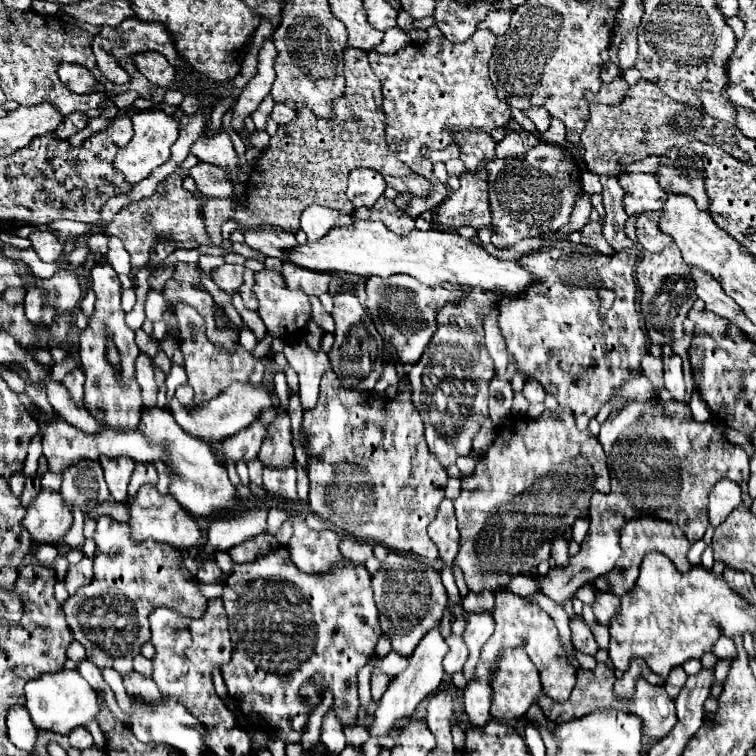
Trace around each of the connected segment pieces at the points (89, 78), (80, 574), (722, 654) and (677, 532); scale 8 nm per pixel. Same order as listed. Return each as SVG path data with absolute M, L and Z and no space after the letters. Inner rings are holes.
M59 64L57 74L61 82L65 82L67 88L75 93L91 93L97 84L94 75L81 64Z
M85 556L79 564L69 566L69 572L65 576L65 586L67 586L69 594L73 594L79 586L89 584L91 578L93 578L93 560Z
M721 636L713 648L713 654L717 658L727 658L727 660L733 660L737 656L737 648L735 648L735 642L731 638L725 638Z
M639 516L639 518L627 520L627 524L621 528L619 534L621 534L623 556L619 558L619 562L616 563L615 568L613 568L611 572L607 572L605 576L599 576L599 578L595 580L595 587L601 590L601 592L609 592L609 580L611 580L611 592L618 596L623 595L624 588L626 592L631 590L638 578L640 564L651 550L663 552L665 556L669 556L679 572L689 572L689 570L691 570L691 564L689 564L689 560L687 560L687 552L689 552L689 548L691 548L691 542L687 540L687 536L681 532L681 528L679 528L677 524L667 522L667 520L661 520L661 518ZM613 580L620 580L620 582L613 582Z

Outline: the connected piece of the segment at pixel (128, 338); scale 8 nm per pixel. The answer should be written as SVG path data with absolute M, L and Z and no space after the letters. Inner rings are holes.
M99 262L93 270L93 290L97 294L95 312L89 320L89 326L81 330L79 336L79 362L85 374L85 404L89 404L89 412L97 416L107 428L135 428L141 418L141 386L135 378L135 360L141 354L135 344L133 330L125 324L123 308L121 308L121 284L115 270L107 262ZM107 338L113 338L115 348L119 352L119 364L109 364L107 360Z

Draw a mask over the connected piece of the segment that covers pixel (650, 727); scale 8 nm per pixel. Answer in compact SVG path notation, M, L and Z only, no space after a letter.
M645 678L639 680L635 698L631 702L621 702L611 698L611 706L623 712L631 712L643 718L643 732L651 738L663 738L675 724L675 700L667 696L663 686L653 686Z

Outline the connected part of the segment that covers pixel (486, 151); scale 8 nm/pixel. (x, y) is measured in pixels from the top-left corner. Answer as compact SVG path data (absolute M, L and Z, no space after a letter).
M465 130L457 134L457 146L463 152L461 160L469 172L477 172L481 160L495 158L495 140L481 130Z

